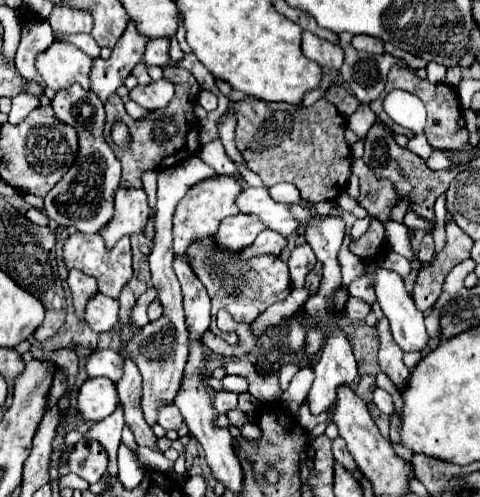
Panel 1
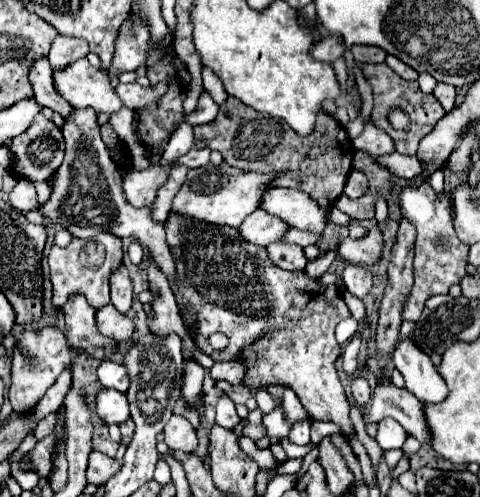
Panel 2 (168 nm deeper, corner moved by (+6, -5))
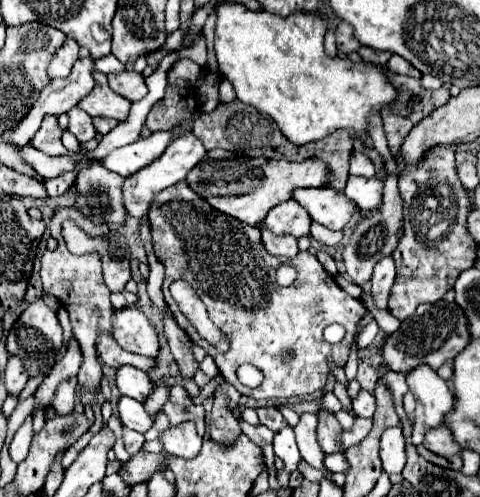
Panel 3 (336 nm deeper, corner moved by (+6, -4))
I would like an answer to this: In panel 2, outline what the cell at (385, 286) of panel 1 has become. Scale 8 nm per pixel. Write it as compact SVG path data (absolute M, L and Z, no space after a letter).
M400 340L392 362L400 370L406 390L412 392L422 404L438 404L448 396L448 386L430 356L420 352L412 340Z

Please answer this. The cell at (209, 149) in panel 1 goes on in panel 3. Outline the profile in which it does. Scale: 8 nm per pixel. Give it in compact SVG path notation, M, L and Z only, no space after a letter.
M192 133L178 135L178 137L166 147L166 151L162 153L160 159L152 161L150 165L146 165L146 167L142 167L140 171L136 171L136 173L132 173L130 177L126 177L126 183L124 183L124 205L126 205L128 213L130 213L132 217L136 217L136 219L146 217L146 215L148 215L148 207L152 205L152 199L154 199L160 191L164 191L166 187L170 187L170 185L174 185L174 183L186 179L188 171L190 171L196 163L200 163L200 159L202 159L204 155L206 155L206 149L204 149L204 145L200 143L200 139L196 139Z

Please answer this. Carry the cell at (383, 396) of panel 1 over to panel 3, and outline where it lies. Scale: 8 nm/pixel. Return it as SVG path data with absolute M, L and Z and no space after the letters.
M388 427L380 439L380 459L384 465L386 473L400 473L406 465L406 455L404 455L406 439L402 435L402 427Z

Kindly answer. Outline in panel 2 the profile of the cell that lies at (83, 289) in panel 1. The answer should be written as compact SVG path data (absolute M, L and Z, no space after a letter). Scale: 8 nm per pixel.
M82 296L68 300L68 304L64 306L66 338L74 348L82 348L96 360L104 360L116 352L118 344L98 332L94 314L96 310L92 310L92 306Z

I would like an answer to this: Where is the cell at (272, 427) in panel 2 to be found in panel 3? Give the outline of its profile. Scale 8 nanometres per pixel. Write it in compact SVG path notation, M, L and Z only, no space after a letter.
M327 392L324 394L321 403L319 404L320 409L328 410L332 413L343 410L343 406L340 401L336 398L333 392Z

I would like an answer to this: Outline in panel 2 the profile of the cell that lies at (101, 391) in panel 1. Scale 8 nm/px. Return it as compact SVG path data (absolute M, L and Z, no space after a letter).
M102 390L96 396L96 414L106 422L106 424L122 424L130 418L128 410L128 400L122 392L116 390Z

